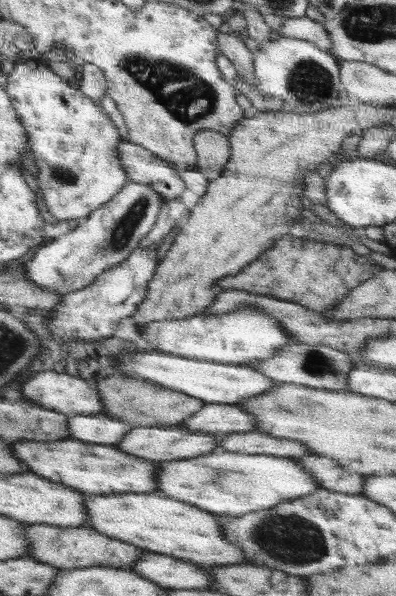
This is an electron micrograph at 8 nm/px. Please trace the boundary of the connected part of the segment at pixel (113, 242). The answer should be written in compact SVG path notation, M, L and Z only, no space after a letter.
M130 180L112 201L80 221L74 230L38 249L28 261L28 279L65 295L92 285L98 276L121 265L142 246L157 225L164 198L155 186Z

